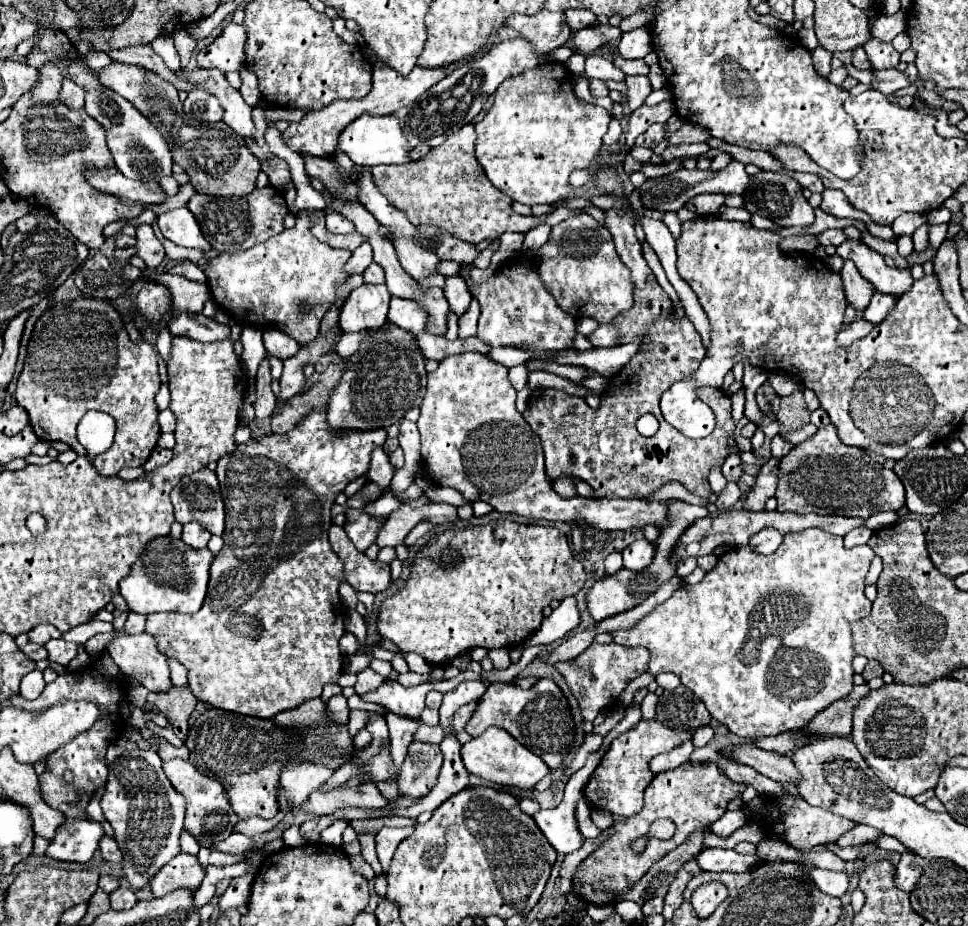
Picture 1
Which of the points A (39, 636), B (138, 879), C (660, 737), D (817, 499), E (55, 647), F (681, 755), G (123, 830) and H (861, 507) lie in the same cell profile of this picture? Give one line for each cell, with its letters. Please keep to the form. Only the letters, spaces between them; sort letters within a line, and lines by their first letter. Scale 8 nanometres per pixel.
A
B G
C
D H
E
F

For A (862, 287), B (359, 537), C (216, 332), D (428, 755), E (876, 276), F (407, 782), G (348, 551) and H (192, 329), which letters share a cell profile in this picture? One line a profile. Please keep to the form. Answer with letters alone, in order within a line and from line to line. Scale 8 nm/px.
A
B
C H
D F
E
G

